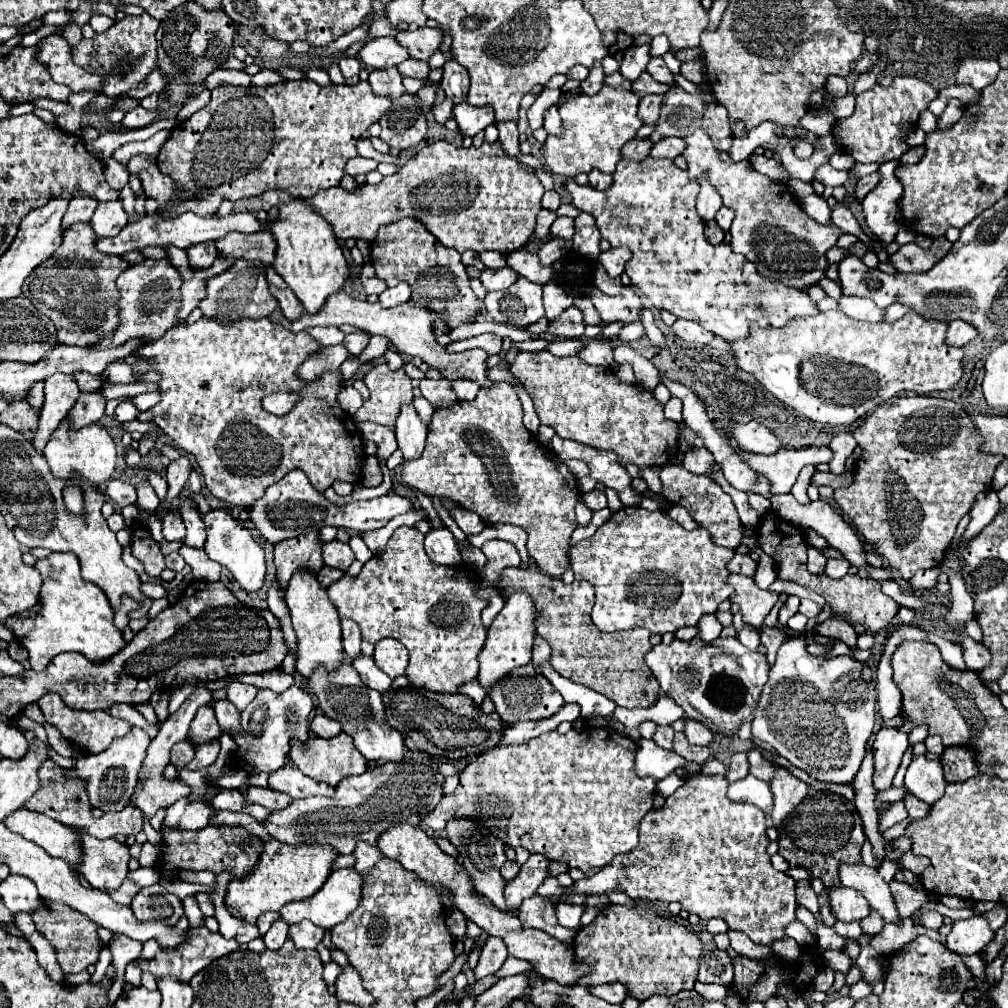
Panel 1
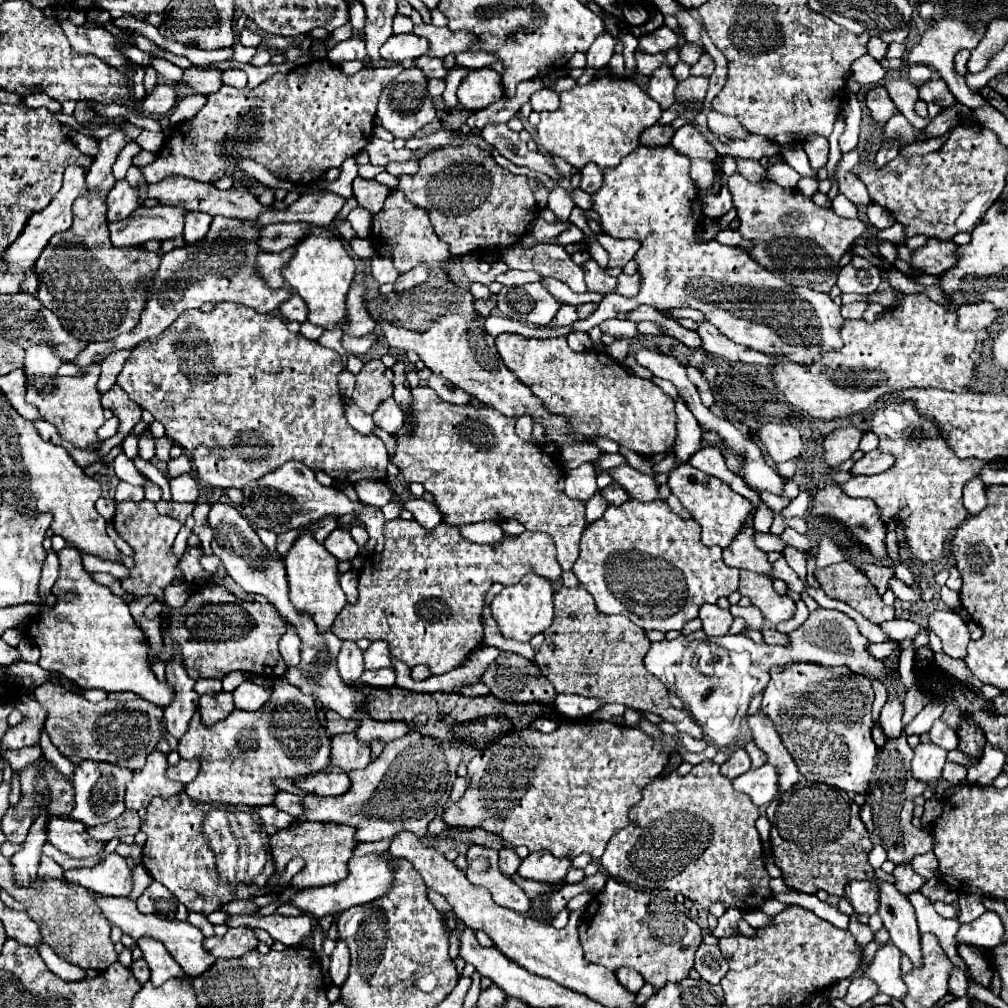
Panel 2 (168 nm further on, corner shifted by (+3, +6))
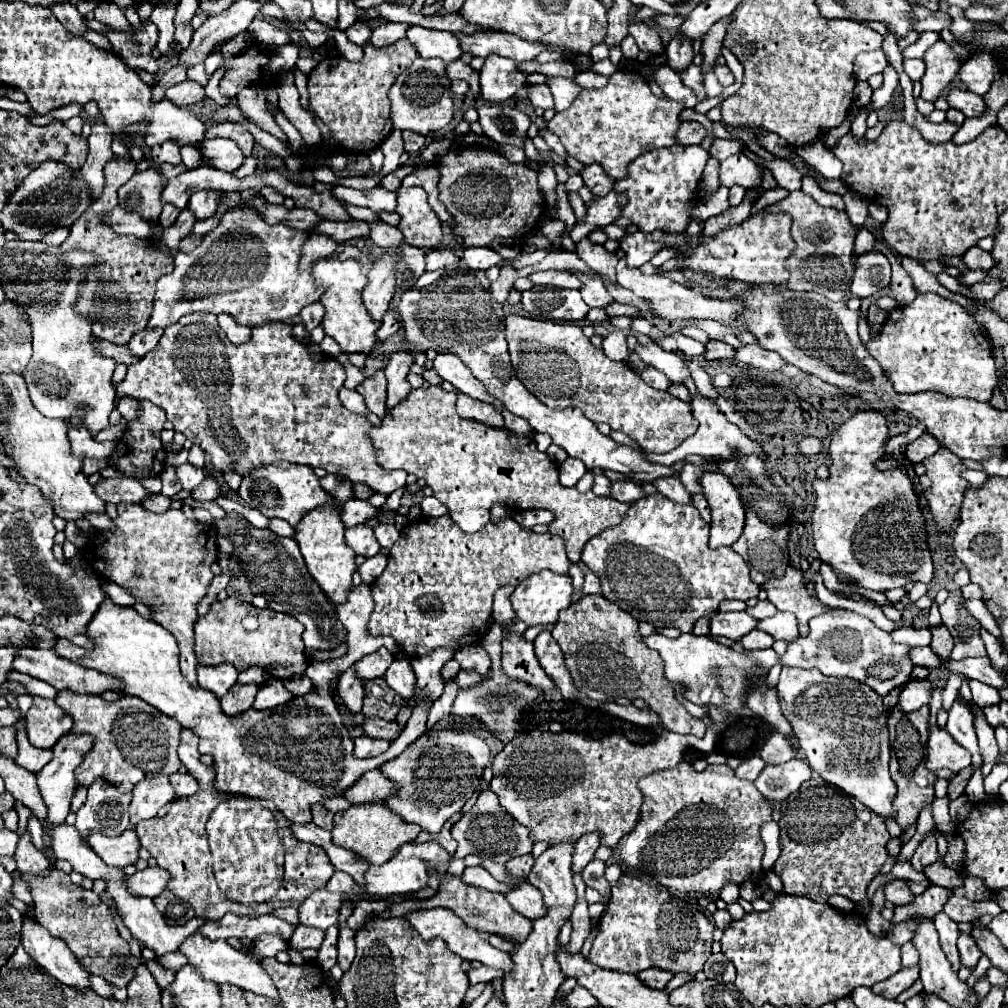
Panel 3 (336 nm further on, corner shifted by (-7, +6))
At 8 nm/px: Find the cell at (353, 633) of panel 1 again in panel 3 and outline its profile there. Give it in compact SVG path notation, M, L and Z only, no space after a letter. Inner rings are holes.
M350 666L342 676L338 684L338 696L344 700L344 704L352 712L360 712L362 698L364 698L364 680L356 676L356 668Z

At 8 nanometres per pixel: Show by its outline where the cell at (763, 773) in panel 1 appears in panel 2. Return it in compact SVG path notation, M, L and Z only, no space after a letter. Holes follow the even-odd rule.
M748 742L748 744L746 744L746 752L748 752L750 760L752 760L752 768L764 766L764 752L762 752L754 742Z

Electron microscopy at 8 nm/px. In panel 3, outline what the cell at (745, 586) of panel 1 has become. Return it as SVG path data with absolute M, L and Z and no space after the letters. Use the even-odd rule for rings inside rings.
M788 568L784 576L776 580L768 580L762 588L768 592L768 600L778 610L796 614L800 636L808 634L808 620L826 610L826 606L820 600L808 596L806 586L802 582L802 570Z

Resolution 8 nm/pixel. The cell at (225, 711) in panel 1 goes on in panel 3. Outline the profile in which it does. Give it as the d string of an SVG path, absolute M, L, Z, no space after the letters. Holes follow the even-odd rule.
M198 664L198 684L218 698L222 698L236 684L236 678L238 672L236 668L232 668L232 664L220 664L220 666Z

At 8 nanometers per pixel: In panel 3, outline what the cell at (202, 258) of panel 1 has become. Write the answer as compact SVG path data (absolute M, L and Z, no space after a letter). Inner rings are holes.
M200 190L190 198L188 210L194 212L196 220L206 220L216 214L218 208L218 192L214 190Z

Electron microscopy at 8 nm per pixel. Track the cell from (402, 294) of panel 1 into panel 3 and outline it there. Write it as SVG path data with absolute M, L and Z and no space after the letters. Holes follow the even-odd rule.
M436 248L426 254L426 272L434 272L438 268L450 266L456 262L456 254L450 248Z

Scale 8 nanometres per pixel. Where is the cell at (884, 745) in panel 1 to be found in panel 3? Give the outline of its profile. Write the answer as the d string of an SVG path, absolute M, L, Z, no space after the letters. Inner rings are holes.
M910 680L904 690L900 692L900 700L898 700L898 708L904 714L910 714L914 710L918 710L920 706L930 702L930 684L926 680Z

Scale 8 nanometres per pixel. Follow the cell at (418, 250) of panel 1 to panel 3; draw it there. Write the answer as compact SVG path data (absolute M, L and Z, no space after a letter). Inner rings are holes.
M400 188L396 200L396 212L400 214L398 230L404 234L404 242L416 248L432 250L442 242L442 222L428 204L428 194L422 188Z

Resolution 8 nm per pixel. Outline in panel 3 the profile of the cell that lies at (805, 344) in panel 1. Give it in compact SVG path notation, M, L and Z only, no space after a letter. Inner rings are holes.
M934 292L918 294L914 302L896 306L888 314L880 334L866 344L874 360L884 368L884 376L896 392L934 390L952 398L964 396L988 402L996 386L996 364L992 346L982 336L974 318L952 300L944 300Z

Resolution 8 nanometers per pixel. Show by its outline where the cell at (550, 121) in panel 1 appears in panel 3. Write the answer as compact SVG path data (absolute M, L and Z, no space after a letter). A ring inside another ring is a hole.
M546 84L532 86L532 90L530 90L530 102L532 102L532 106L542 108L542 110L554 108L554 98L552 98L552 92L550 92L550 88Z

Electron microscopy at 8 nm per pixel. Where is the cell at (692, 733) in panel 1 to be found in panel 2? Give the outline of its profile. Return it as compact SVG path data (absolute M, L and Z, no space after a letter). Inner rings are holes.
M562 586L554 594L554 622L544 630L544 636L544 644L534 660L540 672L554 684L558 694L594 696L604 704L618 702L632 706L634 710L654 712L692 738L704 736L686 710L676 710L670 704L666 686L662 686L658 678L650 676L644 668L642 660L650 646L644 630L622 614L598 614L594 598L586 592L586 588Z

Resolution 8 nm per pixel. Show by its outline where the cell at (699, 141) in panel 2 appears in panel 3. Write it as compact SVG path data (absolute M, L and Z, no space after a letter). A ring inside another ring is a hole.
M714 138L708 152L710 152L712 158L726 160L728 156L732 156L736 152L742 152L742 144L736 142L736 140L720 140L720 138Z

